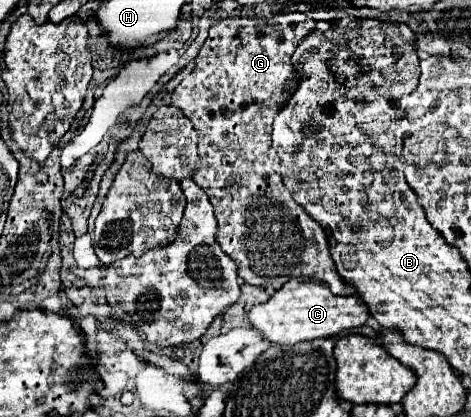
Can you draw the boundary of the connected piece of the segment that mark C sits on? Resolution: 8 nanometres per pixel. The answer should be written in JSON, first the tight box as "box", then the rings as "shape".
{"box":[248,280,370,346],"shape":[[[290,280],[268,302],[258,304],[248,314],[252,326],[272,344],[294,346],[298,342],[330,338],[342,330],[364,326],[370,318],[368,306],[358,296],[336,296],[328,284],[314,280]]]}

